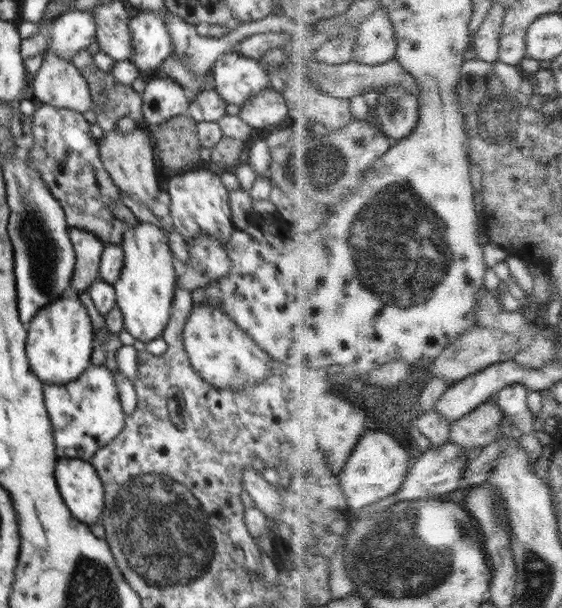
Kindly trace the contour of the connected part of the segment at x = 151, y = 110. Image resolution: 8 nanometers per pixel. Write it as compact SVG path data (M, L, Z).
M169 77L151 80L140 95L144 120L148 126L186 113L192 98L178 82Z

